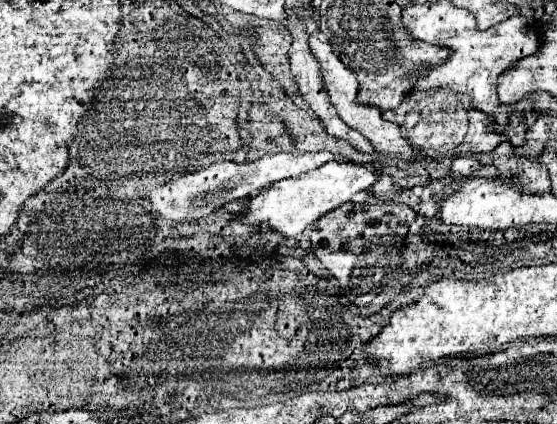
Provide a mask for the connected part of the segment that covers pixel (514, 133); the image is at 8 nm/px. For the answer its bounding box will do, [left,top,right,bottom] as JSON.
[492,121,528,147]

